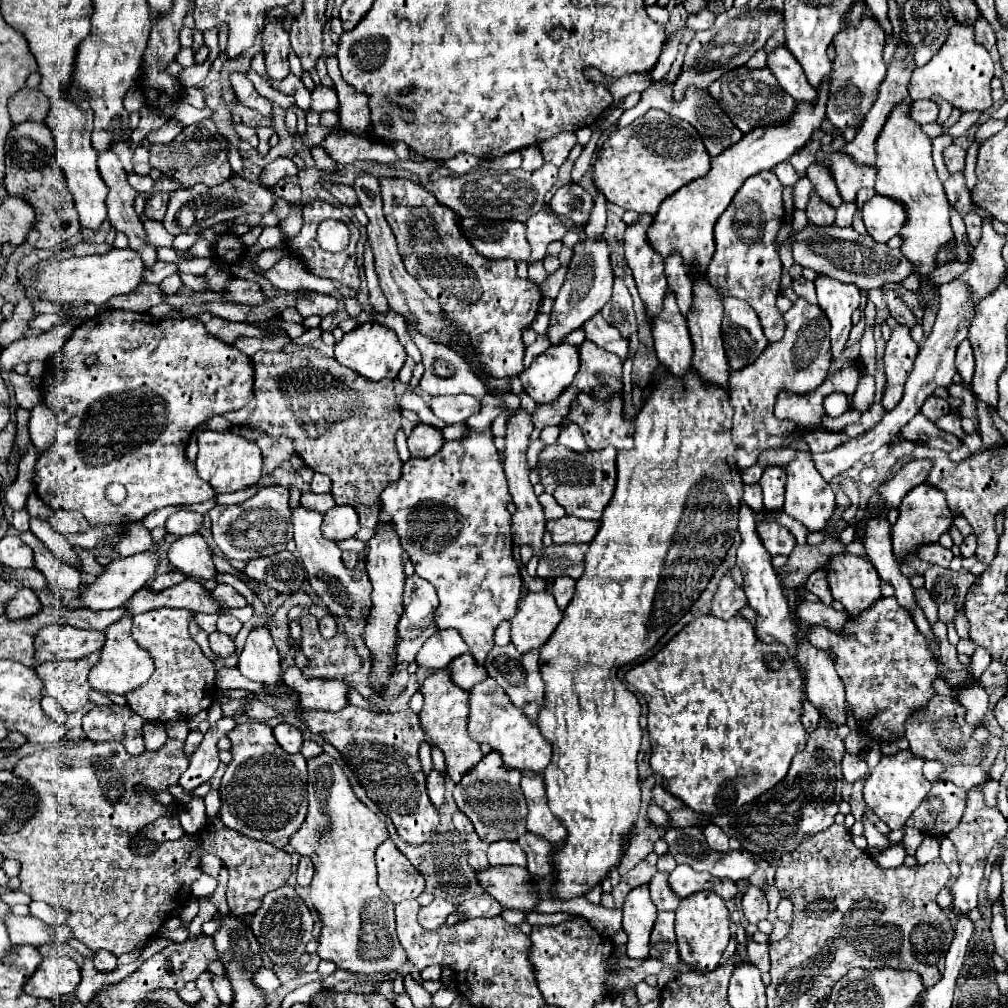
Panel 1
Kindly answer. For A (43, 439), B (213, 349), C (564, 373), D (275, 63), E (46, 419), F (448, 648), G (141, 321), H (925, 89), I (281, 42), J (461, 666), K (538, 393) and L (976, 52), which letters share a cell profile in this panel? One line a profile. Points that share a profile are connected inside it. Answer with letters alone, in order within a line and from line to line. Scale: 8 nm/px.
A E
B G
C K
D I
F
H L
J

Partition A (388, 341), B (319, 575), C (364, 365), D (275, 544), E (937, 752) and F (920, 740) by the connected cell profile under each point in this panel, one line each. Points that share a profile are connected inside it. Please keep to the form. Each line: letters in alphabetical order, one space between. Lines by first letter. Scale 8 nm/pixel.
A C
B
D
E F

